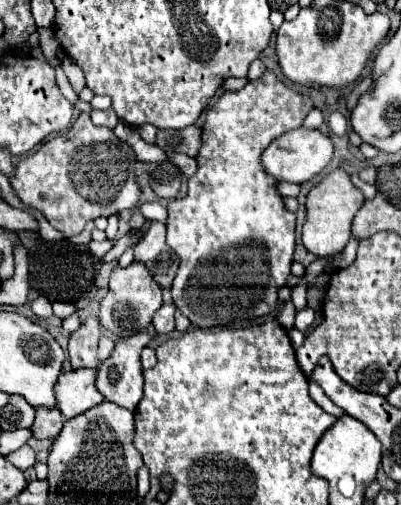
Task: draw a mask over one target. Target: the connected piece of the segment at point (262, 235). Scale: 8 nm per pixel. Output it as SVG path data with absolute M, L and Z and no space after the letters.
M265 72L259 80L249 82L245 88L237 90L237 92L225 92L207 112L207 120L203 124L203 134L201 134L201 150L197 154L197 172L189 178L189 192L183 200L169 200L167 210L169 210L169 218L167 218L167 244L173 252L177 252L181 264L177 270L177 276L173 280L171 286L171 294L173 294L173 304L177 306L177 310L181 314L185 314L191 324L199 326L199 328L215 328L215 326L227 326L233 322L243 322L243 320L257 320L263 316L269 316L275 308L277 308L277 292L281 286L287 284L289 276L291 276L291 262L293 262L293 248L295 248L295 214L285 210L283 206L283 198L279 196L279 192L275 190L277 180L271 178L269 174L265 174L263 166L261 166L261 152L269 146L269 142L273 142L277 136L285 134L291 128L299 128L303 124L303 118L307 116L307 112L313 108L313 100L307 94L295 92L293 88L285 86L281 80L277 80L277 76L273 72Z

